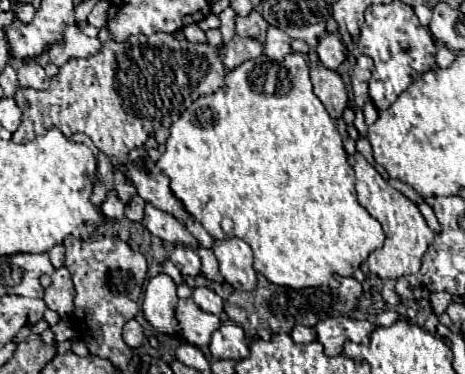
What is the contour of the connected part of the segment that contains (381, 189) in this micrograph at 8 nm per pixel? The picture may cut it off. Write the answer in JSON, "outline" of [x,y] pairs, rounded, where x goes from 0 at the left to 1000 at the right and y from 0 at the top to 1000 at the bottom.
{"outline":[[[774,406],[748,417],[748,439],[766,460],[770,545],[778,556],[787,556],[791,572],[822,599],[822,615],[830,626],[826,658],[804,668],[787,695],[796,727],[817,743],[860,743],[869,733],[895,733],[903,722],[903,695],[908,695],[912,674],[920,668],[920,658],[933,642],[933,620],[912,594],[895,545],[882,540],[873,524],[865,524],[856,508],[847,508]]]}

